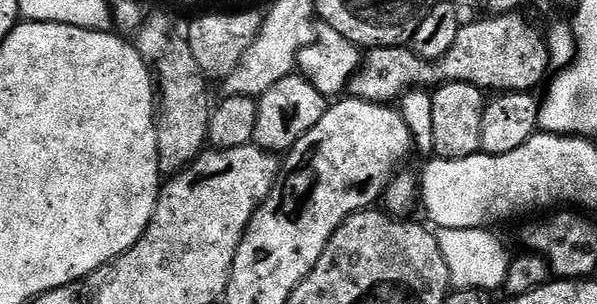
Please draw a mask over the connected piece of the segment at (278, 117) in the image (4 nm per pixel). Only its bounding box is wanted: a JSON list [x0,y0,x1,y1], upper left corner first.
[252,74,330,154]

